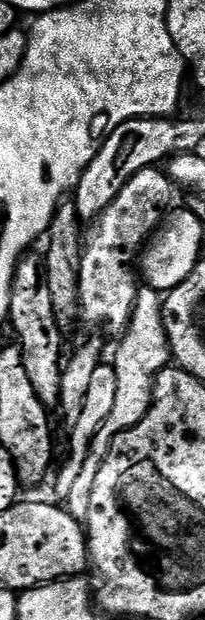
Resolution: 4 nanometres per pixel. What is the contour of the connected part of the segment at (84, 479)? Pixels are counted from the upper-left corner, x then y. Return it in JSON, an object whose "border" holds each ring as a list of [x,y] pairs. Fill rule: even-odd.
{"border":[[[135,301],[134,313],[130,315],[130,324],[121,335],[122,343],[118,346],[118,355],[112,358],[116,372],[116,404],[112,412],[104,420],[100,429],[95,432],[87,459],[73,485],[71,494],[64,500],[64,509],[73,518],[84,520],[88,516],[88,503],[92,501],[92,487],[96,485],[96,476],[110,451],[114,437],[128,428],[132,428],[145,416],[150,407],[150,399],[154,397],[154,379],[161,370],[171,365],[172,353],[170,340],[166,336],[166,326],[162,322],[162,303]]]}

